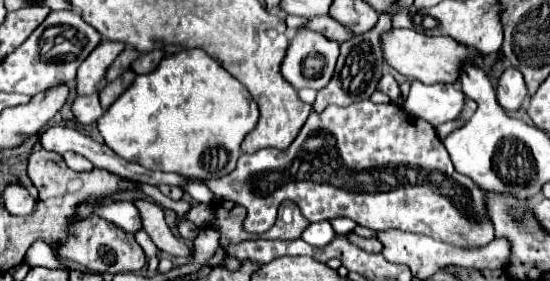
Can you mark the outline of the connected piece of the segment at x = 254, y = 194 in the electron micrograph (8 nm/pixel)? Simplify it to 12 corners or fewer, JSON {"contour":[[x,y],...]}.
{"contour":[[364,99],[206,183],[268,231],[280,203],[464,249],[484,193],[428,121]]}

